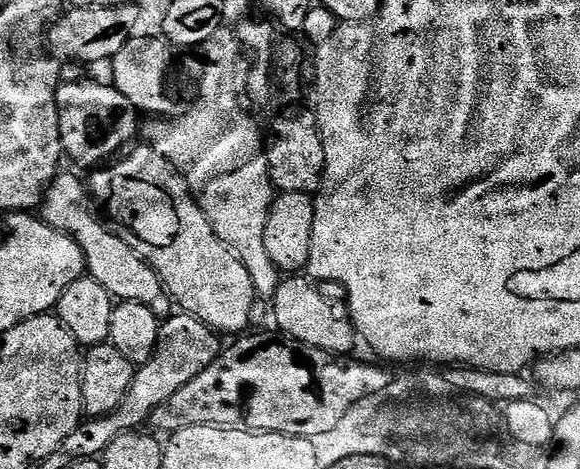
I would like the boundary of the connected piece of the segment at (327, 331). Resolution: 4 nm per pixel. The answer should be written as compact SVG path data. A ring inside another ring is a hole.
M294 274L279 283L276 294L272 297L274 304L274 320L278 323L277 331L283 337L298 340L313 348L325 352L346 354L356 341L354 324L350 321L349 307L341 299L329 300L322 296L317 283ZM282 331L282 332L281 332Z

